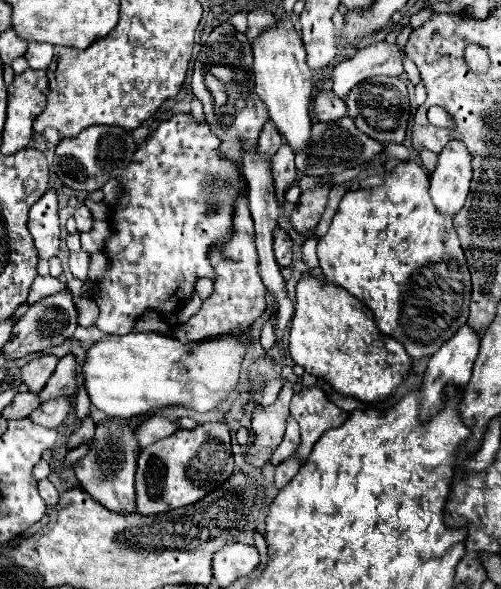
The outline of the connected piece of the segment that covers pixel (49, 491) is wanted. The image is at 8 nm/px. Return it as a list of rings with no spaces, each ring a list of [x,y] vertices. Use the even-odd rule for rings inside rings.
[[[50,479],[38,481],[38,493],[40,493],[40,497],[44,499],[44,503],[46,503],[48,507],[52,507],[52,505],[58,501],[58,491],[56,491],[56,487],[50,483]]]

